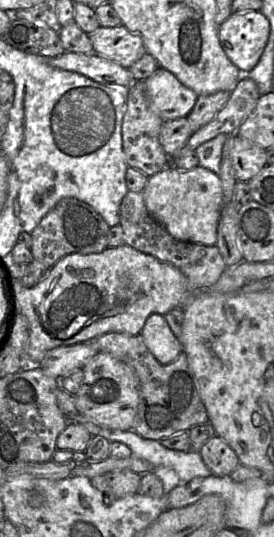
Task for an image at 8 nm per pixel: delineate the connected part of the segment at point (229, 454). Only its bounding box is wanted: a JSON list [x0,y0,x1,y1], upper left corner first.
[199,435,241,475]

